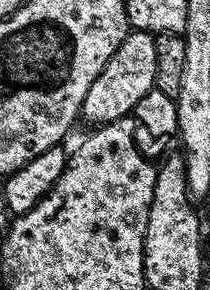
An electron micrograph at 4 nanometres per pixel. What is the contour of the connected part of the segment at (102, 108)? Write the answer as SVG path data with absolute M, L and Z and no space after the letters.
M130 30L129 35L121 42L119 49L103 65L99 77L87 89L87 97L81 106L80 118L86 119L89 125L110 123L116 119L126 118L135 105L148 91L154 90L155 81L155 38L145 31Z

